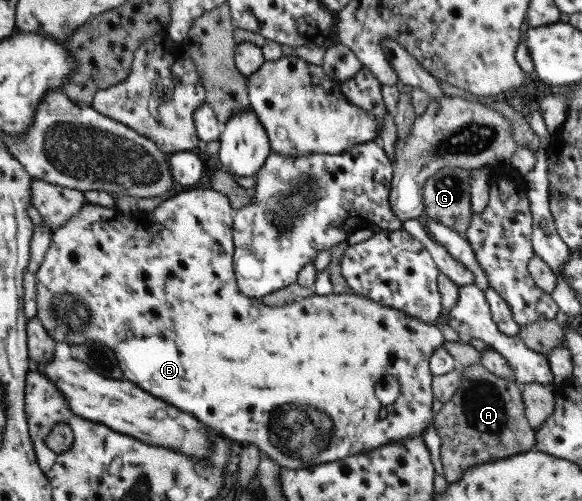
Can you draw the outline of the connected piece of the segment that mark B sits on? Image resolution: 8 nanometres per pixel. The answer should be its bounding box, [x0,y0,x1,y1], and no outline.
[35,187,444,469]

